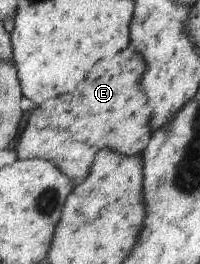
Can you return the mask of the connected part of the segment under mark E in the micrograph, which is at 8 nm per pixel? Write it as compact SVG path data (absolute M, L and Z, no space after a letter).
M131 43L110 60L100 60L72 94L64 94L40 104L20 134L18 159L52 160L72 182L88 176L90 164L100 148L110 148L124 156L141 155L152 136L152 106L138 88L144 60Z

